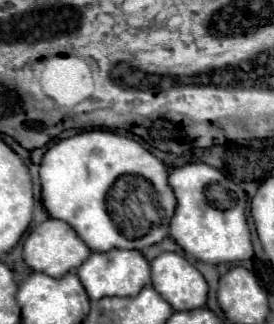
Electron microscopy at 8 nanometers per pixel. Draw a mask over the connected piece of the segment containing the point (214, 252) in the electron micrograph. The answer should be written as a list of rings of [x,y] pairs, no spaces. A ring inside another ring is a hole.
[[[188,163],[178,169],[174,169],[168,177],[168,183],[176,195],[176,211],[170,221],[170,237],[194,259],[204,263],[230,263],[230,261],[242,261],[252,257],[252,243],[250,243],[250,231],[246,223],[246,203],[240,201],[238,205],[220,211],[212,207],[204,195],[204,189],[210,181],[230,183],[226,177],[206,165],[206,163]]]

